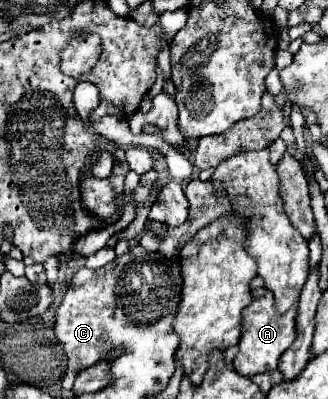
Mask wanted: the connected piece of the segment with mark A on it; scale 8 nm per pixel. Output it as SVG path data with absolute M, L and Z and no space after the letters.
M266 287L252 291L252 303L242 311L244 315L244 327L240 337L240 353L234 357L234 369L246 377L266 373L278 367L280 355L294 343L296 339L296 315L298 315L298 303L290 307L284 315L276 311L274 293Z

